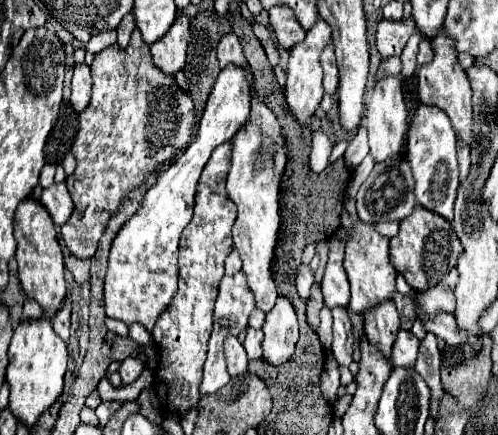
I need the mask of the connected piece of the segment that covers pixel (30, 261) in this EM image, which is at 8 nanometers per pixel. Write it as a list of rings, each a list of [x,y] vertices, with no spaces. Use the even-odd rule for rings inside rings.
[[[26,198],[24,202],[20,202],[14,220],[14,236],[18,242],[16,260],[22,290],[28,294],[28,298],[34,298],[44,308],[46,318],[52,318],[66,298],[64,256],[52,216],[48,214],[48,210],[44,210],[44,206],[40,206],[36,198]]]

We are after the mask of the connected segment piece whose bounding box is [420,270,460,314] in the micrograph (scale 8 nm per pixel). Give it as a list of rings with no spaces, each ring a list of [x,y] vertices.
[[[452,270],[448,276],[444,276],[444,282],[436,284],[430,290],[420,292],[420,306],[426,314],[436,314],[440,310],[454,312],[456,300],[454,300],[454,288],[458,282],[458,270]]]

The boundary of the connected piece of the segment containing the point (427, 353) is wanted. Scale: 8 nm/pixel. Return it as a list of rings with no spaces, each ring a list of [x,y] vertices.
[[[426,334],[426,338],[420,344],[418,360],[416,360],[416,370],[422,374],[426,380],[432,400],[430,400],[430,414],[438,418],[438,400],[442,398],[442,382],[440,382],[440,366],[442,366],[442,354],[436,346],[436,336]]]

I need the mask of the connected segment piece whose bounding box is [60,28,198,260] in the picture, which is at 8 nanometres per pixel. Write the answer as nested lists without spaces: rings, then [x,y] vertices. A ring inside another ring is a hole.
[[[138,28],[132,32],[128,48],[120,50],[120,46],[116,44],[104,48],[102,52],[94,54],[94,62],[90,68],[94,80],[92,100],[78,116],[80,130],[72,144],[72,154],[78,162],[78,168],[72,178],[66,178],[68,192],[72,194],[74,200],[74,214],[60,230],[64,244],[80,260],[88,260],[96,254],[108,218],[112,218],[112,214],[120,210],[124,200],[128,200],[128,194],[140,188],[152,172],[160,172],[162,168],[170,166],[170,162],[184,150],[184,146],[188,146],[198,124],[196,108],[190,94],[178,88],[174,76],[164,74],[152,62],[150,46],[142,40]]]

